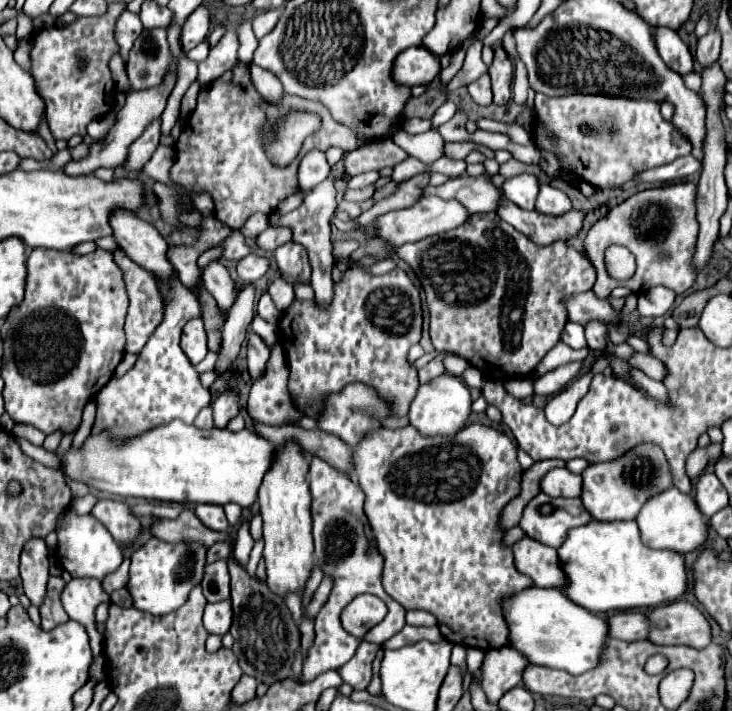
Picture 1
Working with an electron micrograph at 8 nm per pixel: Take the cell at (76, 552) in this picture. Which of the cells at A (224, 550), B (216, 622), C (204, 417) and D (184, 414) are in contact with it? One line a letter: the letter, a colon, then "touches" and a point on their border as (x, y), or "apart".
A: apart
B: apart
C: apart
D: apart

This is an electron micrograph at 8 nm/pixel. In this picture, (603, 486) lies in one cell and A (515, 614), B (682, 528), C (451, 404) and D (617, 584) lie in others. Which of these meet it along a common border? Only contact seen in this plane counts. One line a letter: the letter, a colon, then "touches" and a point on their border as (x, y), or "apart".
A: apart
B: touches (649, 499)
C: apart
D: touches (612, 520)

